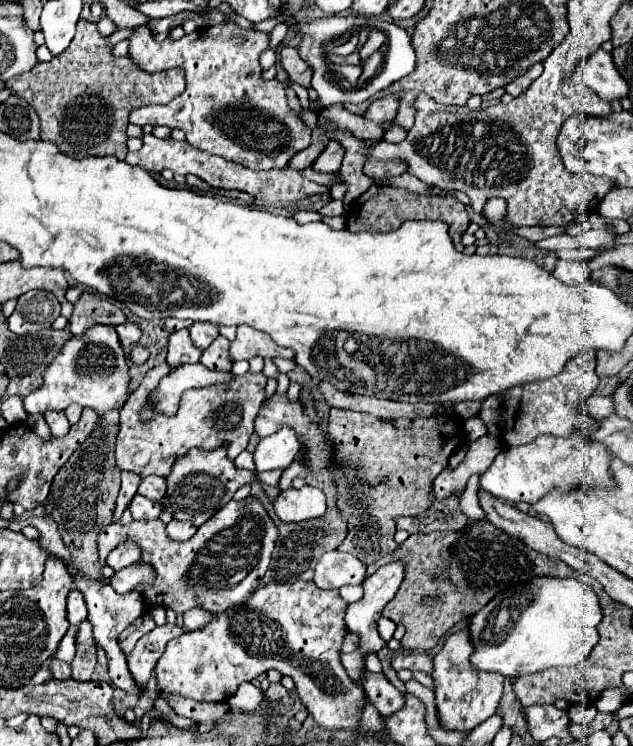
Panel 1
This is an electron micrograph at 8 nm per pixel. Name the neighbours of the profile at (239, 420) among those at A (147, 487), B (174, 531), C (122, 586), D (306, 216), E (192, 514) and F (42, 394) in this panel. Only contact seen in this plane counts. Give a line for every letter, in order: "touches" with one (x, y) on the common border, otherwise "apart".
A: touches (154, 475)
B: apart
C: apart
D: apart
E: touches (200, 449)
F: touches (125, 401)

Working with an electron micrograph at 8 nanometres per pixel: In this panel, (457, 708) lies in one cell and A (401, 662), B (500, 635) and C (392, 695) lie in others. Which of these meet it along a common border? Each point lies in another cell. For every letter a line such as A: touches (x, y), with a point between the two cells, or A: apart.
A: touches (432, 666)
B: touches (470, 654)
C: apart

